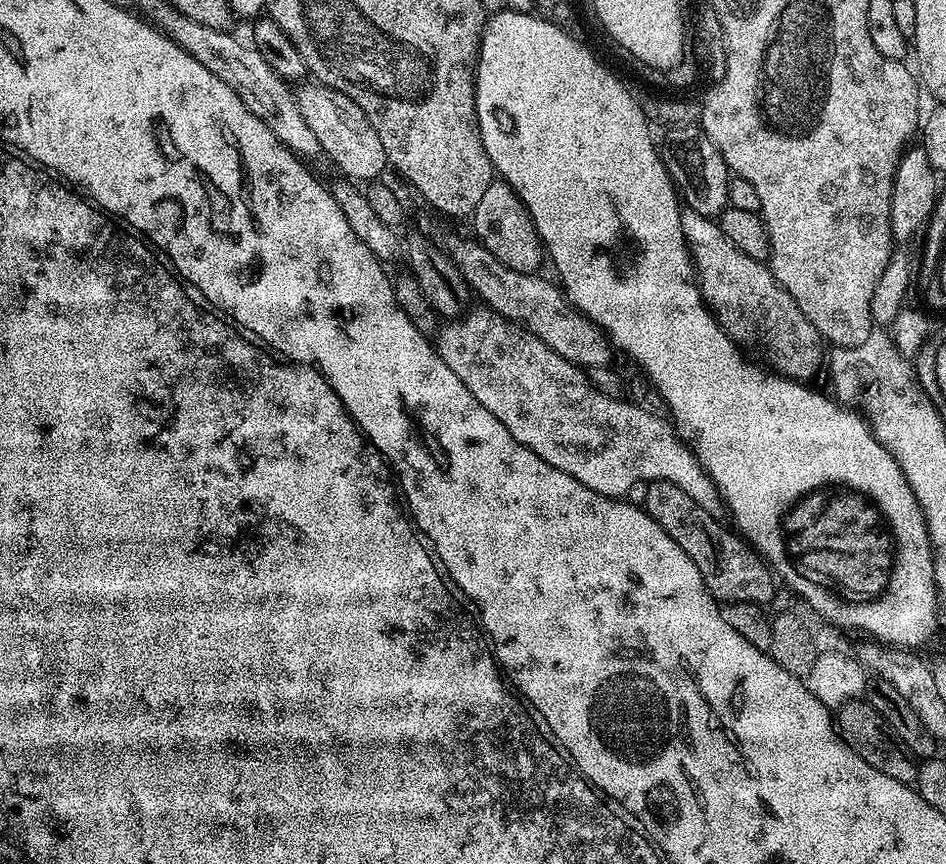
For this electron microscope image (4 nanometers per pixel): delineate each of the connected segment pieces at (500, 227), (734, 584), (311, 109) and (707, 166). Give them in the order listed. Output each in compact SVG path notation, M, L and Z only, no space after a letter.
M499 178L493 179L490 186L482 194L478 206L472 211L470 223L475 239L502 262L502 266L510 266L510 270L518 270L522 274L531 276L541 271L540 267L546 264L544 244L540 240L538 230L526 210L526 206L514 194L514 190Z
M653 480L643 489L642 507L682 550L698 566L698 574L706 582L710 594L717 602L729 604L771 605L774 594L778 591L778 580L771 568L764 563L756 549L749 546L731 527L723 528L715 516L706 514L694 498L686 495L686 490L678 490L674 482Z
M319 82L308 83L301 83L294 95L298 110L302 110L302 118L306 118L306 126L310 126L310 130L314 130L314 138L318 138L321 153L325 157L328 155L348 175L345 177L349 181L379 181L383 177L380 175L384 168L389 167L389 162L374 126L370 126L370 118L366 118L366 114L362 114L360 107L350 98L346 98L346 94L327 88Z
M693 122L683 126L672 126L667 129L662 140L664 165L675 184L677 193L686 205L687 211L697 212L703 216L719 217L728 203L728 182L730 173L728 163L722 158L720 148L710 142L699 123Z

